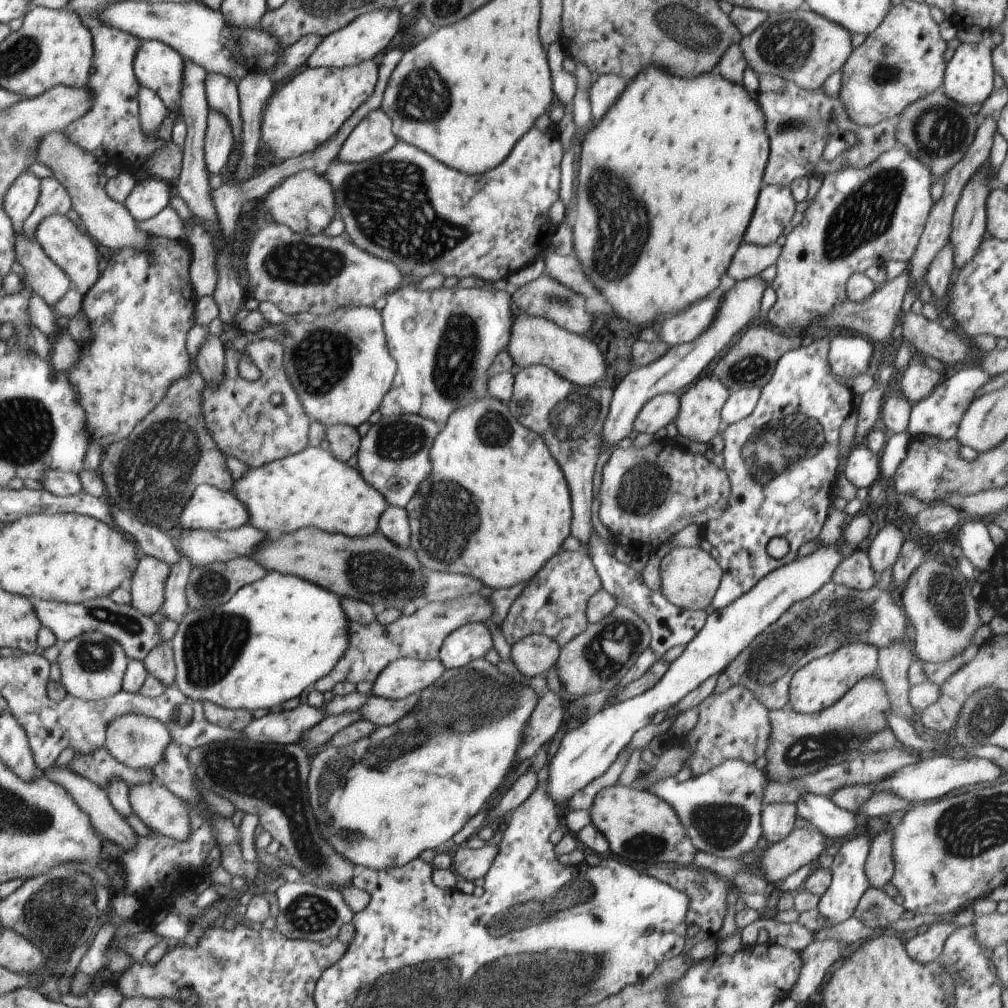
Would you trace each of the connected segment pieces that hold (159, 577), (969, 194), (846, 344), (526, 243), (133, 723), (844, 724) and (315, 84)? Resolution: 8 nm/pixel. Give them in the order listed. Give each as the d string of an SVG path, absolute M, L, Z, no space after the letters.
M141 555L139 568L132 578L131 605L149 617L160 612L166 600L166 584L170 574L169 563Z
M990 164L988 166L978 166L978 170L970 176L970 180L964 186L958 204L955 206L953 220L951 222L951 233L949 234L949 242L952 242L952 252L954 252L954 264L956 272L960 268L964 268L968 262L974 258L976 250L982 244L982 236L986 232L986 201L990 192L990 183L996 174L992 174Z
M840 334L829 340L828 348L828 364L835 375L850 380L868 372L874 346L866 338Z
M532 127L516 142L512 152L508 154L508 158L504 162L484 174L469 175L454 170L442 164L442 162L434 160L430 154L424 154L422 150L416 150L412 144L398 141L388 152L372 160L360 163L334 160L324 175L332 185L337 212L341 214L346 227L345 235L349 237L352 244L356 244L358 248L369 252L372 256L396 263L396 266L400 266L400 272L404 274L407 281L419 281L431 274L444 274L446 279L448 279L448 276L456 276L456 278L460 279L476 276L476 278L482 278L482 280L488 282L498 282L498 280L506 279L510 274L542 258L542 255L551 246L550 242L552 242L552 238L556 234L557 226L552 224L549 214L552 204L560 196L560 162L562 162L563 152L562 142L560 142L554 130L544 133L536 127Z
M126 714L114 718L108 724L105 747L124 766L134 770L153 770L164 760L173 740L170 728L159 719L147 715Z
M878 675L862 678L836 704L817 713L796 712L790 706L768 711L770 738L764 772L770 781L816 774L828 766L842 764L859 754L862 742L888 728L887 717L894 716L884 682Z
M373 60L344 68L304 67L284 83L276 85L275 92L269 96L260 124L262 140L282 162L318 148L374 94L378 77L379 65Z

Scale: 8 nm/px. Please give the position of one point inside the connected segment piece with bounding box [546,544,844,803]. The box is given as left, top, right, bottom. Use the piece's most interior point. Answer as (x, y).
(585, 753)

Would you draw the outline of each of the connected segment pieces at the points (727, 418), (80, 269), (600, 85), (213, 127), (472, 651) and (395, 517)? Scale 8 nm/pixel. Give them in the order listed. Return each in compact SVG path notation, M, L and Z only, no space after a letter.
M741 387L740 390L729 393L728 400L721 410L723 427L730 426L749 414L752 414L760 398L761 389L756 387Z
M53 213L39 225L38 232L34 238L38 241L46 256L69 276L71 284L76 286L76 290L80 294L85 295L94 288L94 282L99 280L100 276L100 270L98 270L98 248L92 242L92 238L88 234L84 234L70 218L66 218L60 213Z
M602 74L590 89L590 106L592 110L592 126L600 122L600 118L610 110L610 106L620 98L628 81L618 74Z
M208 108L206 136L204 136L204 158L209 174L220 175L228 164L233 147L233 132L226 116Z
M469 622L446 637L438 659L446 669L456 669L470 661L484 658L492 647L488 626L484 622Z
M389 505L378 522L378 530L396 546L406 550L410 546L410 521L405 508Z

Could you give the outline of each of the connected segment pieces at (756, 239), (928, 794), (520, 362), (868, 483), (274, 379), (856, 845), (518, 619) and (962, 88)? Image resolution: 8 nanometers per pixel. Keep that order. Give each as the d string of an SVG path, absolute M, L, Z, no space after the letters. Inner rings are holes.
M763 185L744 234L744 241L766 246L783 240L796 212L796 201L788 186Z
M936 755L922 759L920 762L912 764L912 766L900 768L896 774L892 774L886 780L882 780L878 787L874 787L874 790L890 790L892 794L896 794L896 796L900 796L900 798L904 798L904 800L908 800L908 802L915 805L942 798L948 792L964 788L964 786L994 782L1002 773L1004 773L1004 770L1000 766L986 758L969 755L965 758L956 759L950 755Z
M521 313L512 322L510 340L506 346L513 364L520 367L549 366L556 374L580 386L594 386L605 378L606 364L595 341L556 326L546 318Z
M866 444L857 445L846 462L844 476L856 488L869 489L880 478L879 455L874 454Z
M254 340L246 346L244 354L260 370L260 377L254 381L242 378L238 371L242 354L238 350L225 350L226 376L218 388L204 386L203 410L218 450L225 457L238 458L248 468L258 468L304 450L308 446L308 428L312 420L304 412L284 370L284 345L281 341ZM276 392L284 398L278 406L272 402L272 394Z
M858 835L838 848L838 853L834 856L834 862L832 862L830 868L832 875L830 886L822 894L818 903L818 910L826 918L829 926L842 924L844 920L848 920L850 916L853 916L860 898L870 888L870 882L868 882L868 876L865 872L870 845L871 842L868 836Z
M559 551L542 566L509 608L509 615L499 626L506 640L513 645L522 636L541 634L552 638L563 647L586 630L588 598L603 588L596 567L585 551Z
M987 41L982 43L962 43L947 62L941 86L948 98L961 105L982 104L994 90L994 67L991 47Z

